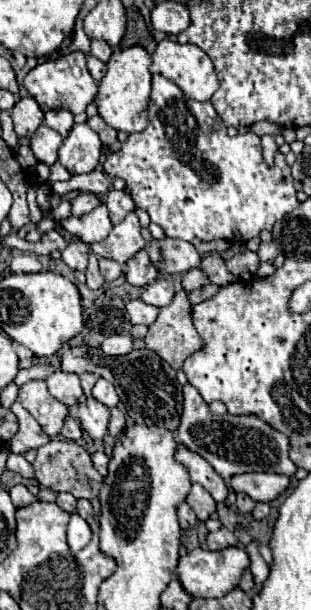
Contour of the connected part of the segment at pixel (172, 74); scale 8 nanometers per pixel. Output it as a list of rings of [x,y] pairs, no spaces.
[[[169,38],[157,44],[157,50],[152,54],[151,74],[163,74],[171,82],[175,82],[189,98],[197,102],[207,102],[219,88],[219,80],[209,56],[195,44],[179,44]]]

